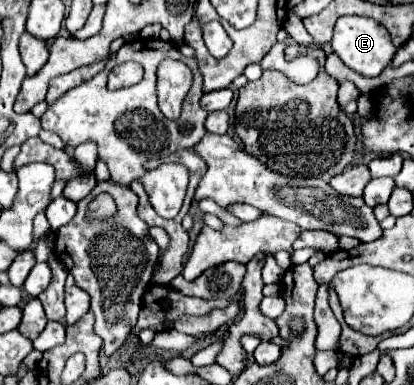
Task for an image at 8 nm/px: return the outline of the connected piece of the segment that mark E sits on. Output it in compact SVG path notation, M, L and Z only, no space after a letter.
M344 16L334 26L332 50L342 58L342 62L362 76L378 76L394 58L396 46L390 42L388 30L368 16Z

